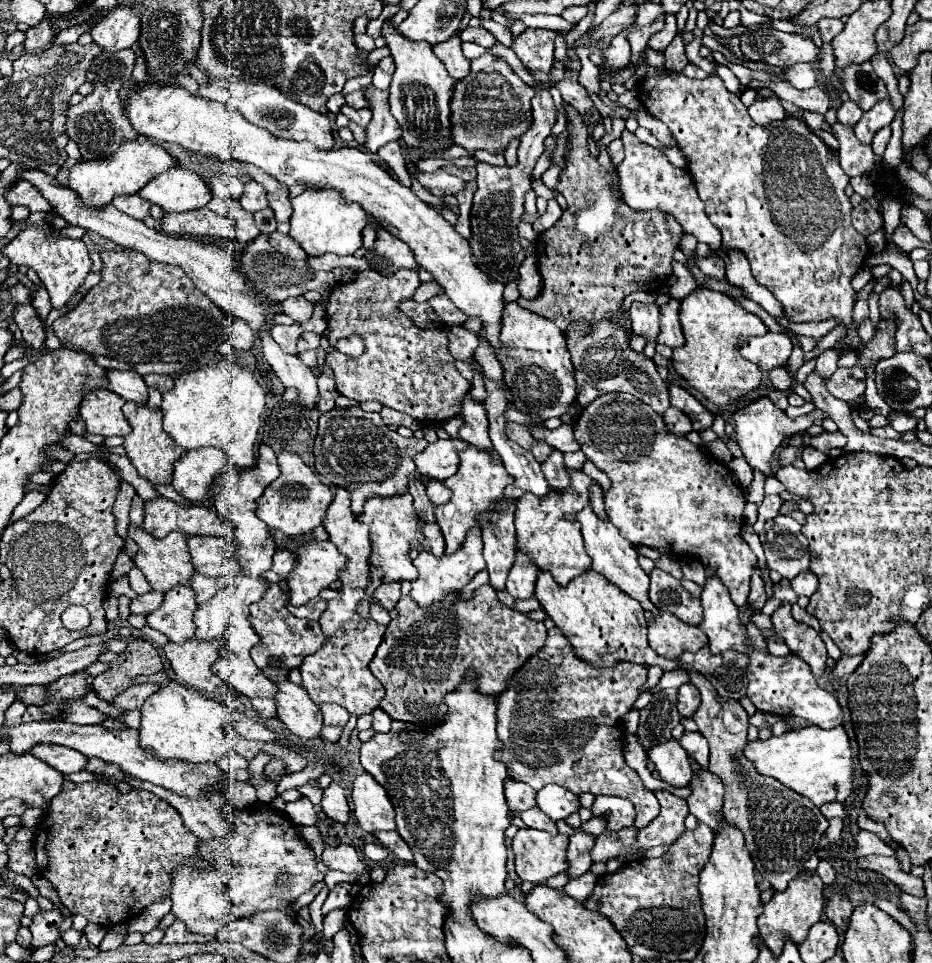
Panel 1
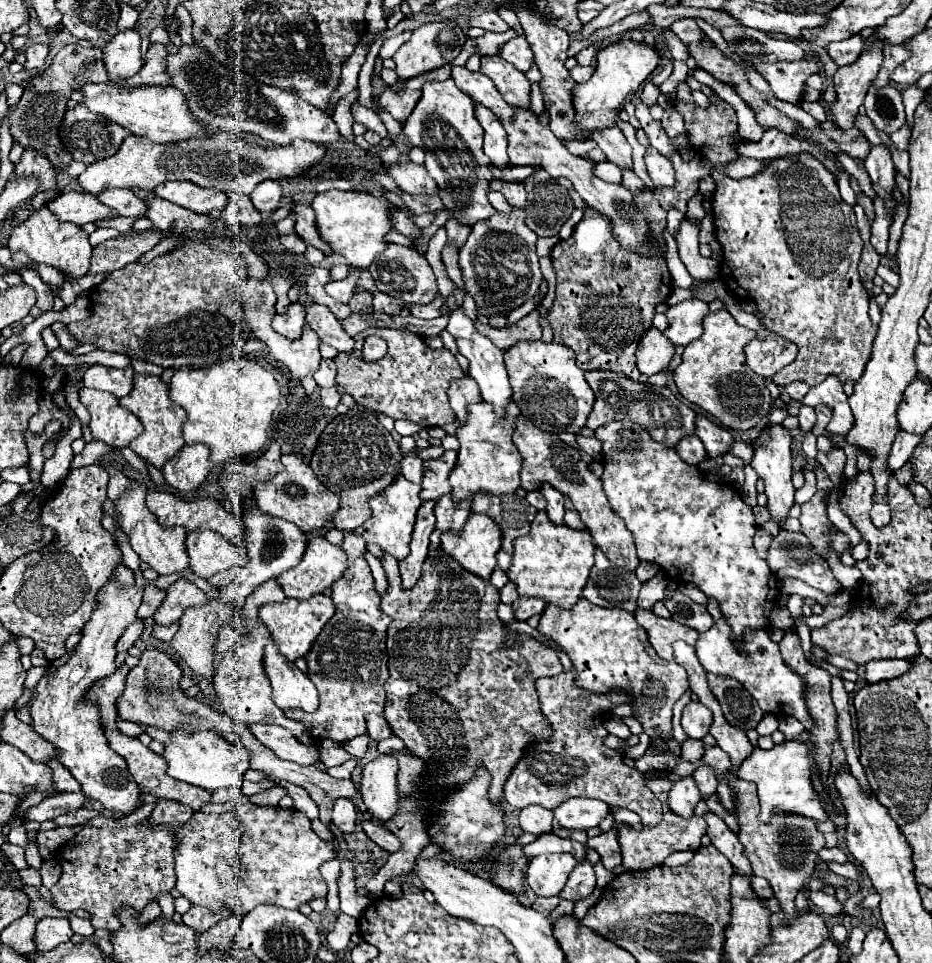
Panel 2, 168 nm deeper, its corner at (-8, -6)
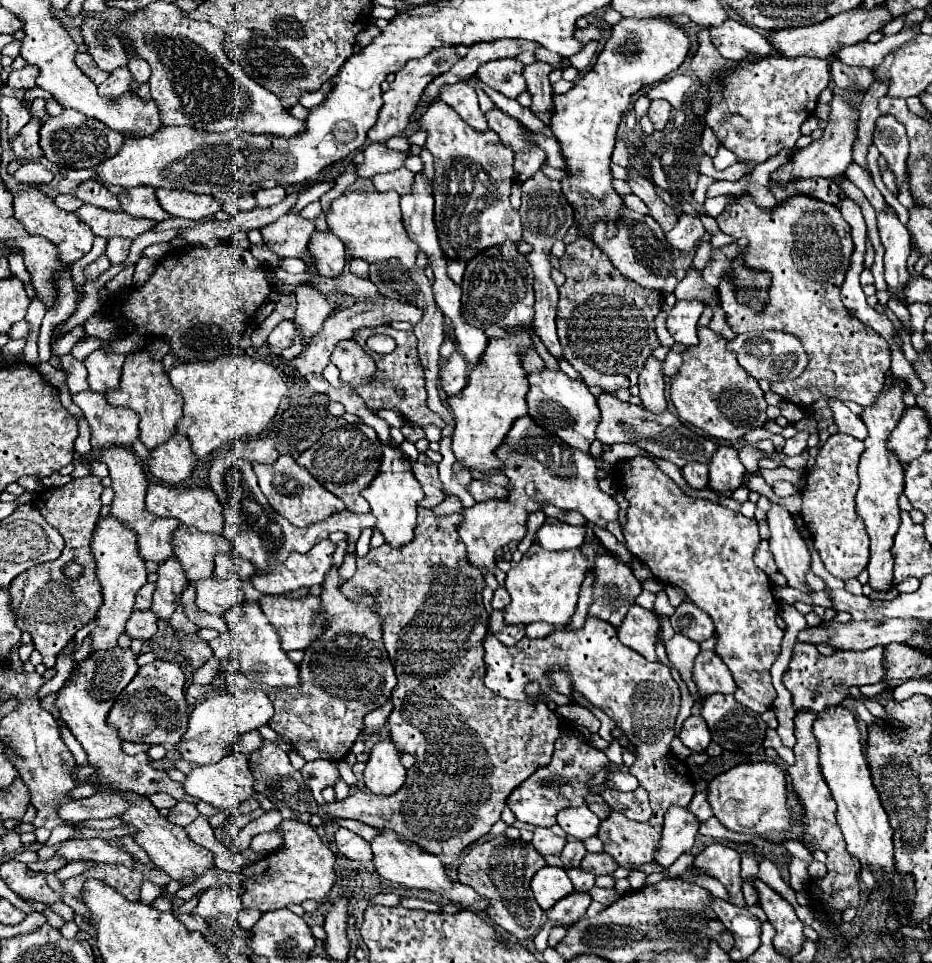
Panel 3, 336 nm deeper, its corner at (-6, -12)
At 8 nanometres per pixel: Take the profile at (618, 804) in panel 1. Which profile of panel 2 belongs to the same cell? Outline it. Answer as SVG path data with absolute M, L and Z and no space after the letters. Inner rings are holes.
M614 830L604 832L604 834L596 836L596 838L588 838L586 848L596 850L600 854L602 864L608 870L612 870L612 868L622 864L622 854L620 854L620 846L618 846L618 834Z

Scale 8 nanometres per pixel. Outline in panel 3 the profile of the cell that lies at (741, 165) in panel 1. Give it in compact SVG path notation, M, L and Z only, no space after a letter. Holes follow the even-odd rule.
M738 194L734 196L734 202L728 204L726 212L722 212L716 218L720 230L732 238L746 238L748 246L740 254L742 264L754 272L768 272L770 274L770 286L768 286L768 302L764 310L752 310L750 306L742 306L736 300L736 284L734 284L734 268L726 272L718 286L720 304L726 312L728 324L734 332L756 332L756 330L780 330L788 332L800 338L806 354L808 354L808 366L796 380L784 380L784 382L770 383L770 389L780 394L784 400L794 402L796 406L808 406L816 402L822 396L834 396L842 402L852 400L860 406L872 404L876 398L876 392L882 388L884 378L890 370L890 344L888 340L878 334L874 328L866 326L858 318L854 318L848 308L840 300L840 288L846 276L846 270L850 268L854 242L850 236L850 226L842 218L838 206L816 200L806 194L790 196L786 202L780 202L778 206L764 210L754 204L750 194Z

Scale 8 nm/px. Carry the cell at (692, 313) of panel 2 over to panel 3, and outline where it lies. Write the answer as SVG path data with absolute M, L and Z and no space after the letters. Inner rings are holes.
M678 300L666 320L670 336L684 346L694 346L698 342L696 328L698 328L698 318L702 310L704 310L704 304L698 300Z

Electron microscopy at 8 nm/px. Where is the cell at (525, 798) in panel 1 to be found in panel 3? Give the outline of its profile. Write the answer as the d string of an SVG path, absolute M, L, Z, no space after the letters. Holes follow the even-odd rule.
M536 828L534 830L534 840L532 840L532 844L534 844L534 848L540 852L540 854L556 854L556 852L560 852L562 848L564 848L564 844L566 844L566 838L562 838L562 836L556 836L550 828Z

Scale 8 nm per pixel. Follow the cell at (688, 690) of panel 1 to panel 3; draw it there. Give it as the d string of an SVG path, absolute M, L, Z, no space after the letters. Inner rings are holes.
M688 716L682 724L680 740L692 752L704 752L706 746L710 744L710 740L712 740L708 726L704 724L704 718L702 716Z

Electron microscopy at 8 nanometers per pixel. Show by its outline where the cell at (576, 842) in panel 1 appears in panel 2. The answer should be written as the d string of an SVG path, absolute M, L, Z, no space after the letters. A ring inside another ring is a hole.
M584 860L570 874L560 898L570 900L570 902L578 902L578 900L584 900L586 896L590 896L594 892L594 888L596 888L596 876L594 876L592 864L588 860Z

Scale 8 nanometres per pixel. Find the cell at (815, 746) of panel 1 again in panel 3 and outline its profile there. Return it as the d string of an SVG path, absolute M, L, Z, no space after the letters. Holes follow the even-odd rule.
M746 762L732 766L730 770L716 776L710 784L708 802L712 804L714 816L734 832L742 834L766 834L766 832L790 832L800 824L792 816L788 804L786 770L778 762Z

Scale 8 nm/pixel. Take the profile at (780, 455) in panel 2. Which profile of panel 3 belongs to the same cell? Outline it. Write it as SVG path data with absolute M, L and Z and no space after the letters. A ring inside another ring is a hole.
M774 502L770 504L768 528L770 528L768 544L778 564L778 570L786 576L792 588L808 592L804 586L806 584L804 574L810 568L810 552L804 538L796 530L792 514L782 504Z

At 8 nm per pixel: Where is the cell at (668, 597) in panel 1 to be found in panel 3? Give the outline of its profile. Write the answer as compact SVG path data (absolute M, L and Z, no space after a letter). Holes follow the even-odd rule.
M690 602L680 604L676 608L676 612L672 614L670 622L672 622L672 628L676 634L684 634L694 642L702 642L702 640L710 638L714 632L712 620Z

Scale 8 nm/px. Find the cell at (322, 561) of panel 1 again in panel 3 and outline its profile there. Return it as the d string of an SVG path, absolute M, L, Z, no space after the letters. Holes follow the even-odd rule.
M322 540L312 546L308 554L292 554L286 562L270 568L266 576L252 576L256 590L264 594L286 594L304 586L322 584L332 568L332 554L336 544Z

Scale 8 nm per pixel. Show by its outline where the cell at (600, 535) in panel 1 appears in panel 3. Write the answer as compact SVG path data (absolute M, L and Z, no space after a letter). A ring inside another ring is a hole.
M530 416L516 420L508 432L508 444L500 448L500 458L508 460L504 474L510 478L508 504L490 500L462 510L464 520L458 524L458 536L466 546L466 558L470 566L480 572L494 572L498 568L498 552L510 542L520 542L526 534L526 518L530 512L542 508L544 502L562 510L580 512L586 522L606 528L610 522L618 522L618 502L598 488L596 462L582 450L564 444L558 436L544 432Z

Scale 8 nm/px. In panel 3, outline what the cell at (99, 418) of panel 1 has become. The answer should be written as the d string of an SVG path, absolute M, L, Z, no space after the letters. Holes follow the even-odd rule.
M90 390L72 396L72 400L90 424L92 448L132 446L138 440L138 416L130 408L114 408L104 396Z

